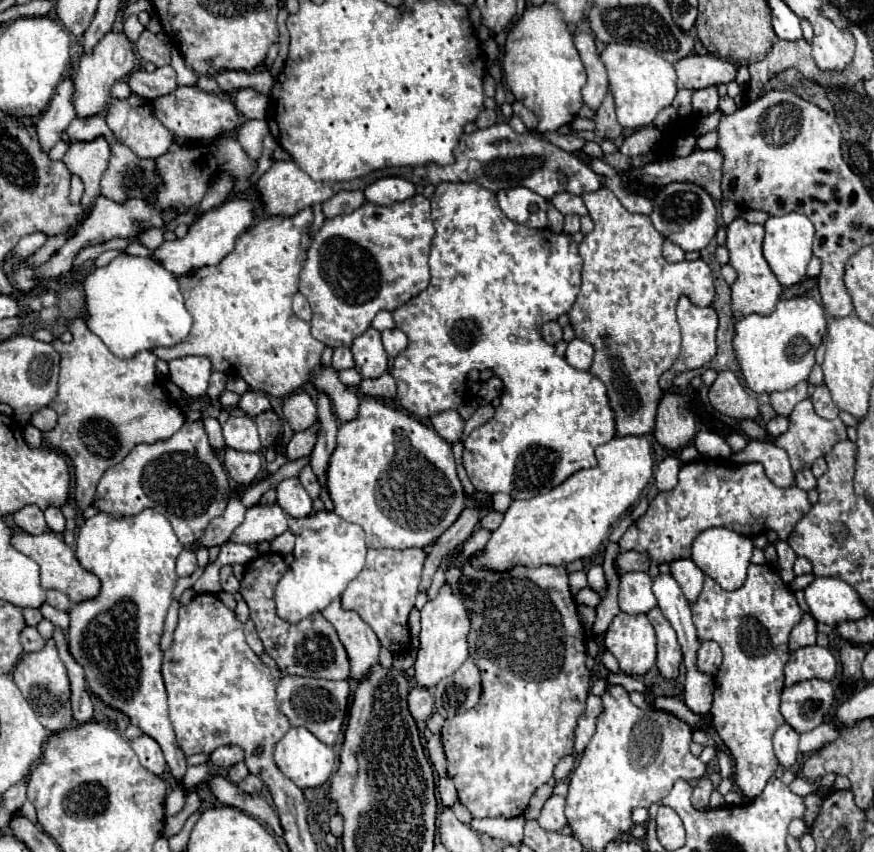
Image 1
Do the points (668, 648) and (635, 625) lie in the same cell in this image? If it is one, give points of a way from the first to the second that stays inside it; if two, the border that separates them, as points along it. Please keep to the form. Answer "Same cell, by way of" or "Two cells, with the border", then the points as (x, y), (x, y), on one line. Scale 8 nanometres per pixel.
Two cells, with the border (646, 613), (648, 619), (651, 621), (651, 624), (653, 625), (653, 628), (656, 632), (656, 666)

